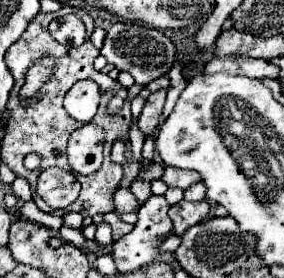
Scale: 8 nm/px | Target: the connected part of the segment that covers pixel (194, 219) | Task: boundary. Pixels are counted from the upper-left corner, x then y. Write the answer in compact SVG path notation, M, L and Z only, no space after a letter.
M179 201L177 205L173 205L169 209L169 217L173 221L173 227L177 231L177 235L183 235L189 227L201 223L207 219L211 207L207 201L197 201L197 203L191 203L191 201Z

